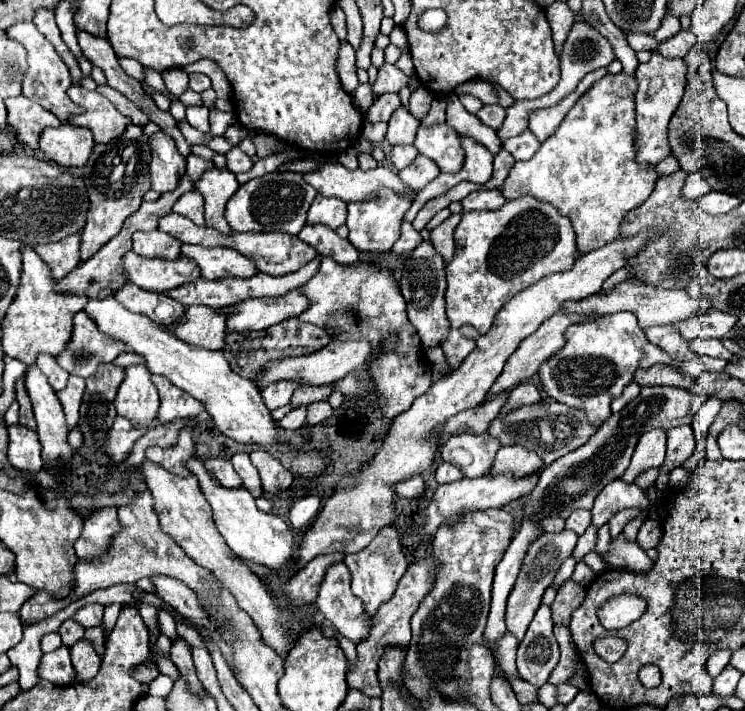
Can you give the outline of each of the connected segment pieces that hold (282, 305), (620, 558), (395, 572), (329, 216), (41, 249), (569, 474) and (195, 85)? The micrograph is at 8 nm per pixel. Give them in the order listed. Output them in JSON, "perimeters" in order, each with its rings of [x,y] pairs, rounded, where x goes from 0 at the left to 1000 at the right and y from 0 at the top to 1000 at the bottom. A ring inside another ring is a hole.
{"perimeters":[[[[399,408],[366,419],[332,419],[310,430],[302,467],[310,470],[332,464],[356,464],[366,456],[380,453],[383,444],[396,444],[407,436],[409,419]]],[[[828,754],[826,759],[820,759],[820,774],[817,782],[812,785],[812,790],[823,799],[836,799],[836,802],[847,802],[847,805],[871,805],[877,799],[877,788],[866,779],[866,774],[858,771],[855,762],[842,762],[834,754]]],[[[514,740],[493,771],[487,771],[477,779],[466,779],[460,790],[466,793],[466,799],[471,805],[471,830],[487,844],[495,866],[501,866],[506,861],[511,847],[517,847],[517,844],[522,844],[522,838],[528,838],[528,827],[533,827],[533,816],[538,816],[538,810],[546,802],[546,790],[538,776],[536,754],[528,740]]],[[[426,276],[412,298],[412,312],[415,315],[434,315],[444,323],[455,321],[458,315],[463,315],[463,304],[466,304],[466,287],[460,281],[452,278],[436,278],[436,276]]],[[[101,326],[79,340],[47,346],[47,354],[68,374],[71,388],[77,388],[77,394],[82,394],[98,377],[103,377],[103,371],[109,368],[106,349],[109,349],[109,326]]],[[[866,543],[860,549],[860,554],[852,563],[847,563],[834,579],[820,582],[820,591],[815,591],[799,608],[799,613],[791,616],[788,624],[783,624],[780,630],[764,636],[758,644],[750,644],[726,661],[721,684],[707,698],[710,720],[715,720],[715,726],[721,726],[721,731],[726,731],[726,737],[732,737],[732,748],[753,748],[756,737],[758,737],[758,726],[764,726],[764,720],[769,720],[769,714],[788,714],[791,717],[796,712],[801,692],[815,678],[831,672],[842,661],[850,630],[852,630],[855,619],[860,616],[860,610],[866,610],[871,602],[890,602],[893,605],[901,599],[930,596],[944,565],[946,565],[946,557],[936,557],[928,549],[903,546],[903,543]],[[783,661],[796,664],[793,667],[796,669],[793,684],[777,698],[764,698],[764,700],[756,698],[753,714],[748,714],[748,692],[753,695],[753,684],[750,684],[753,675],[756,672],[772,672]]],[[[254,104],[254,124],[262,129],[272,129],[283,124],[283,113],[275,104]]]]}

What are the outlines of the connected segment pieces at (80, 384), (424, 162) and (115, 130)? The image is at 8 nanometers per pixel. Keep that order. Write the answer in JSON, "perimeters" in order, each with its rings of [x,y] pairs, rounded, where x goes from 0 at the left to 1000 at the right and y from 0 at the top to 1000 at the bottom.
{"perimeters":[[[[93,529],[90,543],[82,551],[77,551],[77,560],[85,568],[90,585],[93,605],[98,605],[106,591],[106,571],[111,563],[111,551],[114,551],[114,534],[109,529]]],[[[562,217],[554,225],[554,231],[549,231],[549,236],[541,236],[536,242],[536,248],[538,248],[538,253],[544,253],[544,259],[549,259],[549,264],[568,267],[581,250],[589,248],[589,236],[581,225]]],[[[95,121],[90,127],[90,132],[101,146],[114,152],[111,160],[95,163],[93,174],[119,180],[125,186],[128,200],[144,203],[146,197],[152,197],[152,194],[162,191],[162,186],[168,186],[173,166],[162,163],[162,158],[141,135],[136,135],[130,129],[119,129],[111,121]]]]}

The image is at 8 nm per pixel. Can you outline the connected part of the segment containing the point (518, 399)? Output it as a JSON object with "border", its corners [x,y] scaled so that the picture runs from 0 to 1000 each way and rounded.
{"border":[[[702,537],[686,549],[686,557],[683,557],[681,568],[675,571],[675,579],[683,579],[683,577],[697,574],[697,571],[707,571],[707,568],[721,568],[723,563],[726,563],[723,549],[715,540]]]}

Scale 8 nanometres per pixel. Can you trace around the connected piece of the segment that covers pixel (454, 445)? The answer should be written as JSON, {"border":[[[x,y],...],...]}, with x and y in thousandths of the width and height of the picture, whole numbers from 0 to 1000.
{"border":[[[608,610],[592,627],[592,644],[613,655],[627,672],[643,672],[656,661],[664,636],[672,630],[656,610]]]}

